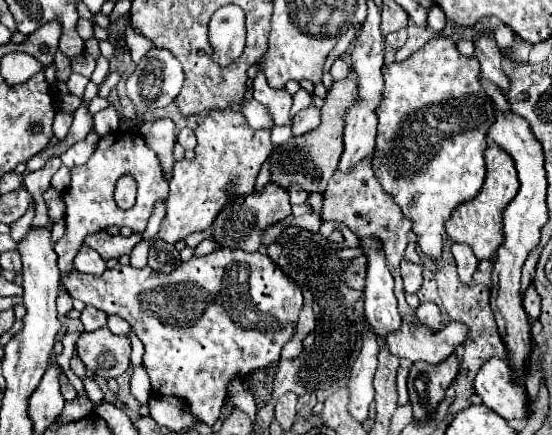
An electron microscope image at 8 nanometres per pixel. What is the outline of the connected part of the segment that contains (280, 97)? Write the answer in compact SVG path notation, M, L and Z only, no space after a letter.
M258 73L256 79L254 79L254 99L270 109L274 125L290 123L292 95L286 89L270 87L266 77L264 77L264 73Z

